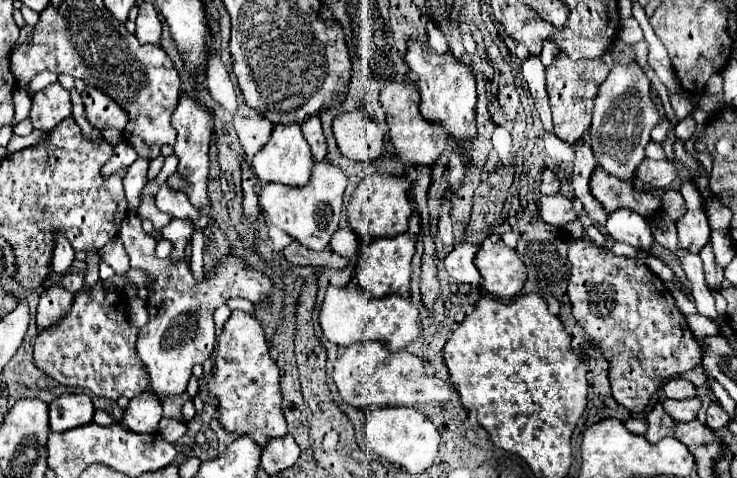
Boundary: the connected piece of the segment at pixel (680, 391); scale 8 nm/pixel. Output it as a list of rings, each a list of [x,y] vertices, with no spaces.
[[[674,378],[674,380],[668,380],[664,384],[664,396],[666,398],[674,398],[674,400],[694,398],[696,396],[696,388],[694,388],[692,382],[688,382],[684,378]]]

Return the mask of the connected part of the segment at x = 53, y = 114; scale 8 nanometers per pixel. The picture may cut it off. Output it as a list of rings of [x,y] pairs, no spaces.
[[[58,82],[46,86],[44,90],[40,90],[32,96],[30,120],[32,120],[34,128],[48,132],[50,128],[60,124],[68,116],[72,116],[70,94]]]

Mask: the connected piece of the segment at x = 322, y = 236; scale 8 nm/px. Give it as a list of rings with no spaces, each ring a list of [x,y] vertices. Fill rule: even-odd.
[[[314,162],[312,178],[306,186],[282,186],[282,184],[264,184],[260,190],[260,206],[266,214],[268,224],[280,228],[282,232],[290,234],[302,246],[310,250],[324,250],[332,234],[338,230],[338,222],[342,216],[342,196],[346,190],[348,178],[346,174],[328,162]]]

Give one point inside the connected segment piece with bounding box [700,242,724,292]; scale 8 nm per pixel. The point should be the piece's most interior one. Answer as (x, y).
(714, 276)

